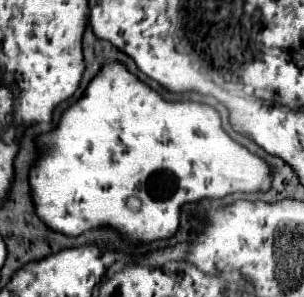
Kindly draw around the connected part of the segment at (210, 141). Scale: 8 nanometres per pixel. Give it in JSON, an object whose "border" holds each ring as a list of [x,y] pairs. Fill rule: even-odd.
{"border":[[[106,65],[100,75],[88,85],[84,97],[70,105],[64,113],[62,113],[62,119],[60,119],[60,125],[56,127],[56,131],[52,133],[46,133],[42,137],[36,139],[38,147],[42,149],[42,155],[40,159],[36,161],[36,165],[32,167],[30,171],[30,187],[34,191],[34,203],[38,207],[38,215],[42,215],[42,221],[48,225],[48,227],[54,227],[54,231],[60,231],[64,235],[70,235],[70,237],[78,237],[82,231],[86,229],[94,229],[98,225],[110,225],[118,231],[122,231],[128,241],[136,243],[136,241],[156,241],[156,239],[168,239],[172,237],[176,231],[178,231],[178,219],[180,219],[180,207],[184,203],[194,203],[194,201],[200,201],[204,197],[212,197],[212,199],[218,199],[218,197],[224,197],[228,193],[236,193],[236,191],[258,191],[258,189],[266,189],[270,187],[270,171],[266,171],[266,163],[252,155],[248,149],[244,149],[242,145],[234,143],[226,131],[222,129],[220,125],[220,115],[208,107],[208,105],[200,105],[200,103],[192,103],[192,101],[176,101],[176,103],[170,103],[170,101],[164,101],[160,97],[160,93],[152,91],[148,85],[144,85],[138,77],[134,77],[132,73],[128,73],[128,69],[124,65]],[[130,197],[136,197],[140,201],[140,207],[138,211],[132,211],[132,207],[128,207],[128,199]]]}

